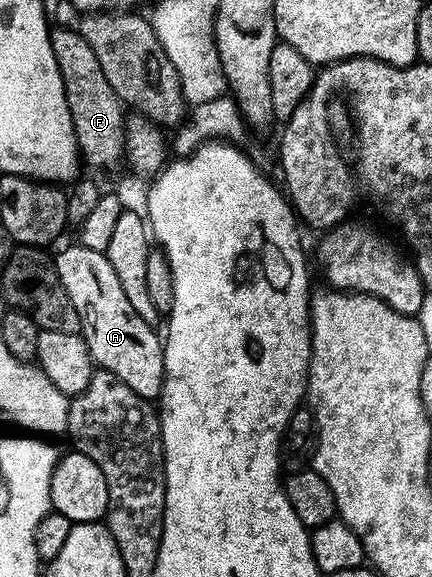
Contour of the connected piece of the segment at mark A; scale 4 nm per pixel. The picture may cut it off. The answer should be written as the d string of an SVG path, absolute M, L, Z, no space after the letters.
M79 243L68 245L60 254L55 254L56 270L58 279L66 291L68 301L74 303L74 307L80 316L80 328L84 342L90 347L90 355L93 362L99 368L110 371L130 387L138 395L146 399L159 398L160 392L164 390L164 346L161 338L156 338L157 330L130 307L130 299L122 291L122 283L118 283L118 275L114 275L114 267L110 267L107 252L99 253L90 251L90 247Z

